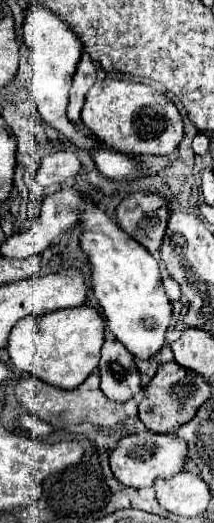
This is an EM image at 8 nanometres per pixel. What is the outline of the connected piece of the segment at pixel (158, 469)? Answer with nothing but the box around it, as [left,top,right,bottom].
[110,431,188,489]

